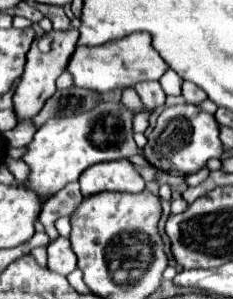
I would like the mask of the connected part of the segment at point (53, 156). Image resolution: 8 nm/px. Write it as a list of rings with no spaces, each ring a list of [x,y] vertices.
[[[98,101],[94,109],[80,115],[48,119],[36,131],[28,145],[28,153],[22,157],[22,161],[30,167],[30,179],[24,185],[34,189],[40,199],[46,201],[70,181],[78,181],[82,171],[90,165],[140,155],[140,149],[134,143],[132,117],[134,113],[120,101]]]

